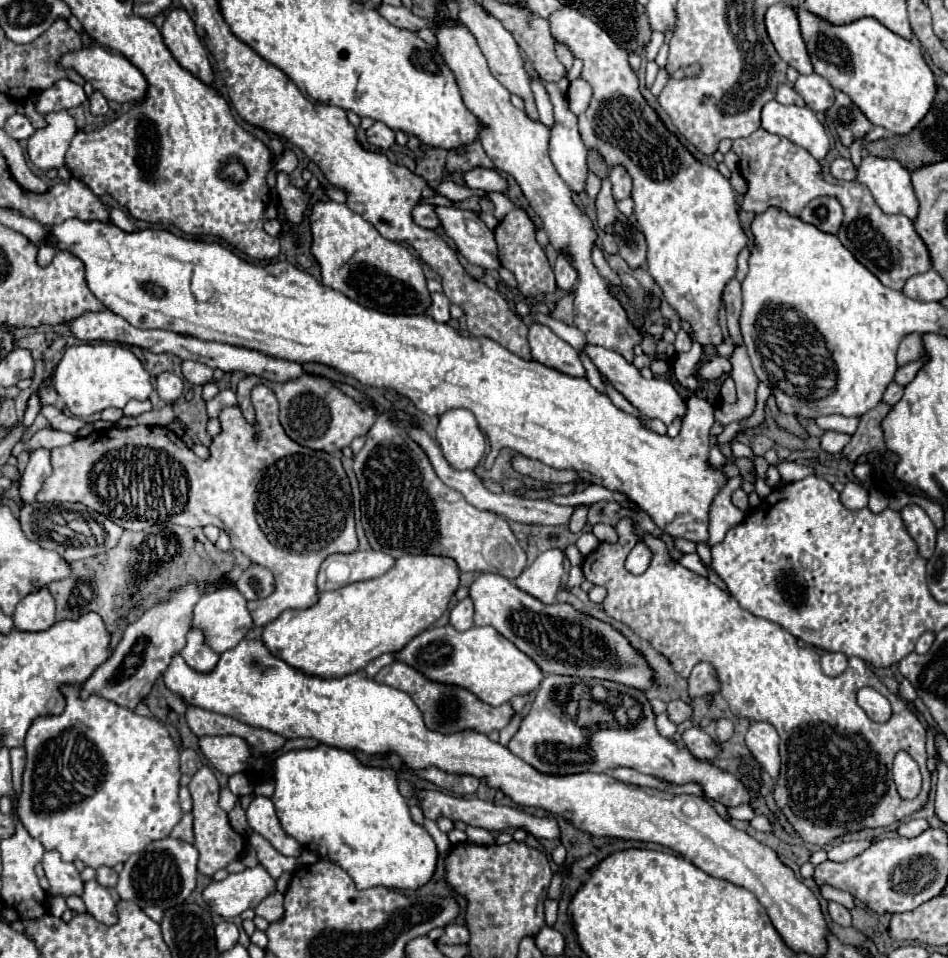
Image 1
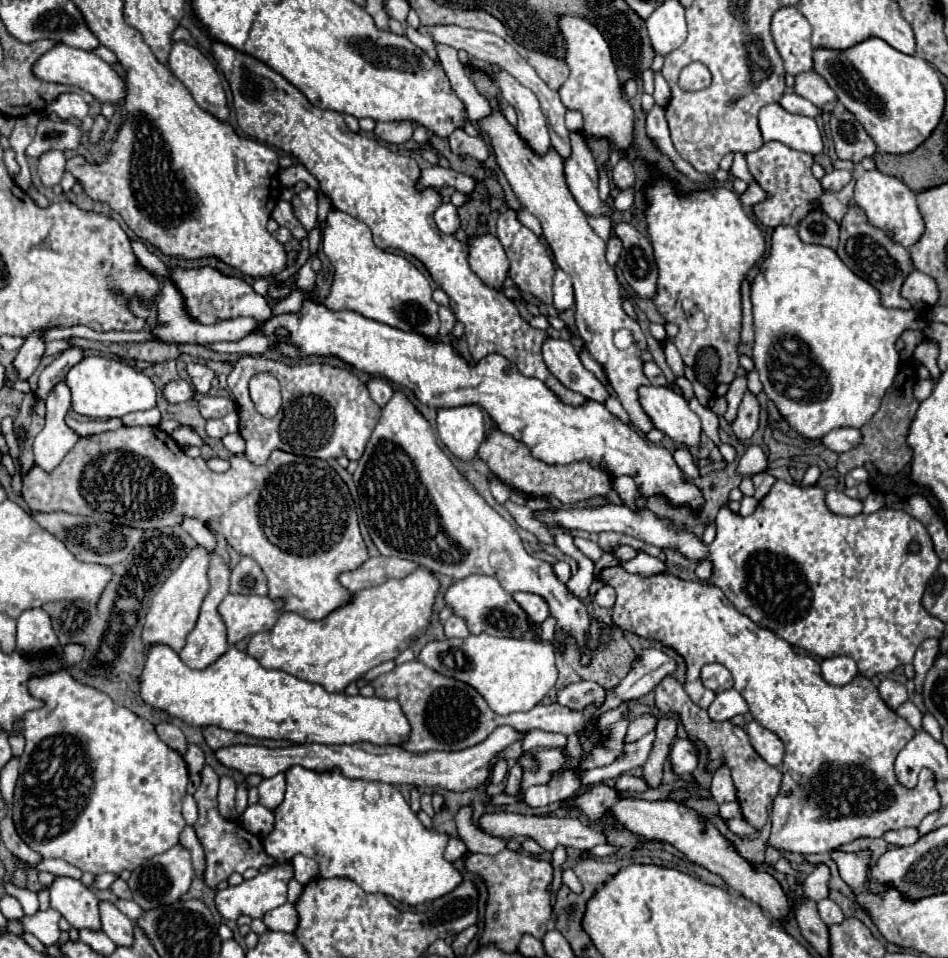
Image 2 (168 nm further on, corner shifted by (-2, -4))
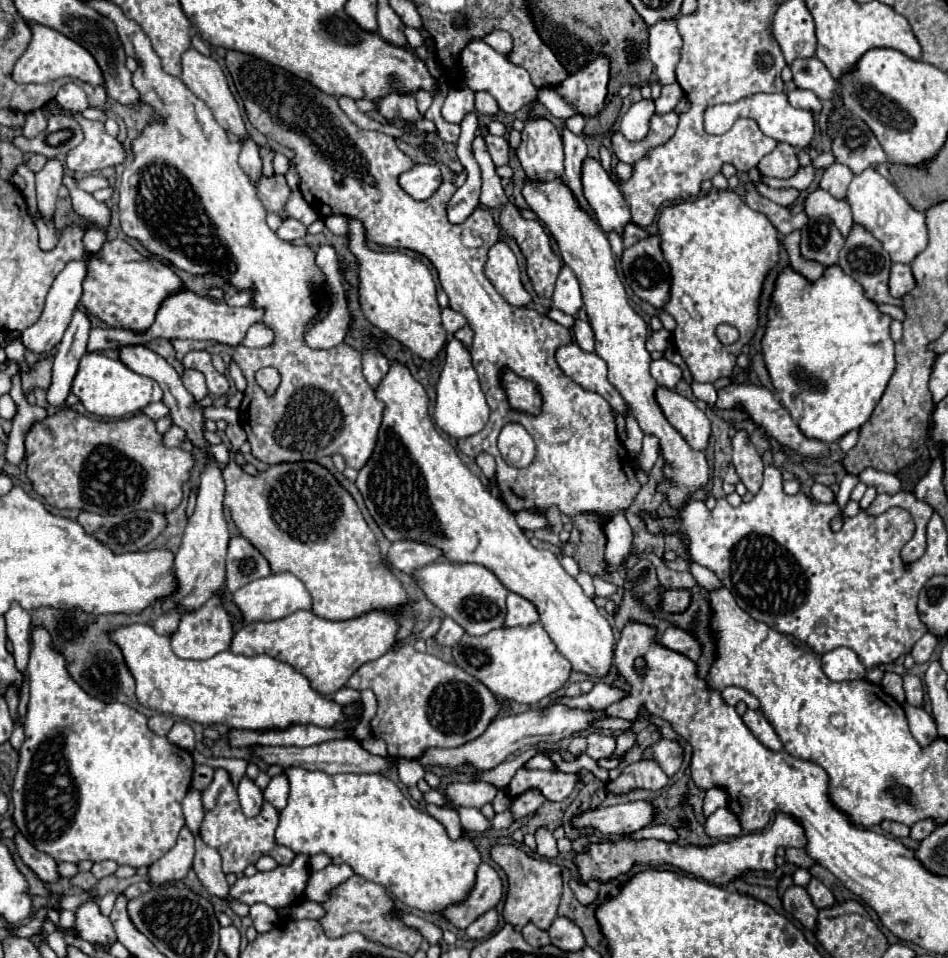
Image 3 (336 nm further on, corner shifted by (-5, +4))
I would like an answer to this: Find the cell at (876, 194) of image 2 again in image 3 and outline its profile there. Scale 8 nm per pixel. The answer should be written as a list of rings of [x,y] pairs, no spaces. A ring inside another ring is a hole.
[[[867,168],[853,176],[847,190],[847,200],[853,210],[853,222],[863,224],[877,240],[881,240],[893,262],[909,264],[921,250],[927,248],[925,214],[911,208],[911,204],[907,204],[907,200],[899,194],[897,186],[883,178],[875,168]]]

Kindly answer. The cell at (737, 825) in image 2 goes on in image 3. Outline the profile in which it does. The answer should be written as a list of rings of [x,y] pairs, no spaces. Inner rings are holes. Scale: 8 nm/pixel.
[[[719,808],[707,818],[705,832],[709,836],[713,836],[713,838],[719,838],[719,836],[735,838],[735,836],[741,834],[741,824],[739,824],[737,816],[729,808]]]

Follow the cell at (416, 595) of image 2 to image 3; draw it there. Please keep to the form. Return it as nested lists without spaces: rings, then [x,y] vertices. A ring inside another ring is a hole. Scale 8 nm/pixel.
[[[299,610],[281,620],[245,624],[233,636],[231,652],[243,656],[267,654],[275,660],[287,662],[297,672],[307,676],[317,692],[331,696],[347,684],[347,680],[359,666],[377,660],[395,646],[399,626],[399,614],[387,610],[371,610],[363,616],[341,622],[319,618],[311,610]]]

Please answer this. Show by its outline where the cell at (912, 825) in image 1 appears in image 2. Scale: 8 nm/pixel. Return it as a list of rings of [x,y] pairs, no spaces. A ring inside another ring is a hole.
[[[902,828],[902,830],[894,830],[894,832],[884,834],[884,840],[894,846],[912,846],[918,838],[920,836],[918,836],[916,828]]]

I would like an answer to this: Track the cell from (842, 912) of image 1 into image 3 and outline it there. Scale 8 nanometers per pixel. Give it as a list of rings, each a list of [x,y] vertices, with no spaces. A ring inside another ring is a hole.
[[[811,880],[809,884],[807,884],[807,892],[811,894],[811,900],[813,900],[813,904],[821,910],[821,908],[831,908],[831,906],[835,906],[835,896],[833,896],[833,892],[827,888],[827,886],[823,886],[819,880]]]

